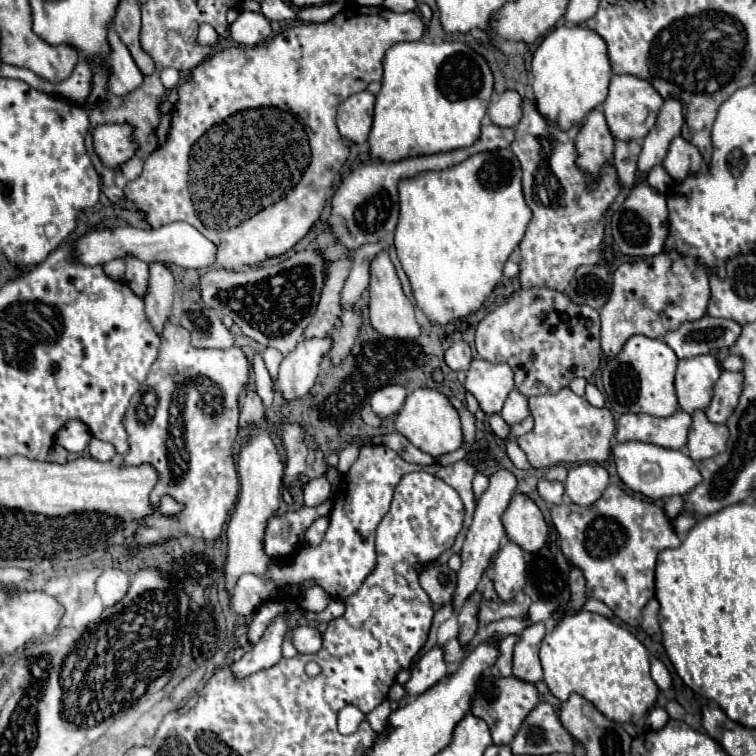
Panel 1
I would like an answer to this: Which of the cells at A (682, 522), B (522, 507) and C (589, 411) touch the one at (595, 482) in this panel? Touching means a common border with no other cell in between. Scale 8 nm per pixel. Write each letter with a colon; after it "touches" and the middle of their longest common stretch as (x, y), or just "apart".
A: apart
B: apart
C: touches (589, 461)

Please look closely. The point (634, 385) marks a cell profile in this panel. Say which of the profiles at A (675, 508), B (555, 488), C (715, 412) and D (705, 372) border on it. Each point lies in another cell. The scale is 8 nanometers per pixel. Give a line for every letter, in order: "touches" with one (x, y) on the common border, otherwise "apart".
A: apart
B: apart
C: apart
D: touches (674, 385)

